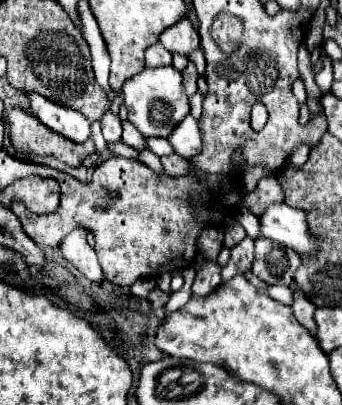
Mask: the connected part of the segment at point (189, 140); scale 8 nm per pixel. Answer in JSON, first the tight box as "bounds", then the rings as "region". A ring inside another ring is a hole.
{"bounds":[168,115,202,159],"region":[[[186,115],[184,121],[180,121],[180,125],[176,125],[176,129],[172,131],[172,135],[168,137],[170,145],[174,147],[174,151],[178,155],[182,155],[184,159],[194,157],[196,153],[200,153],[202,149],[202,141],[200,141],[200,129],[198,129],[198,121],[192,115]]]}

